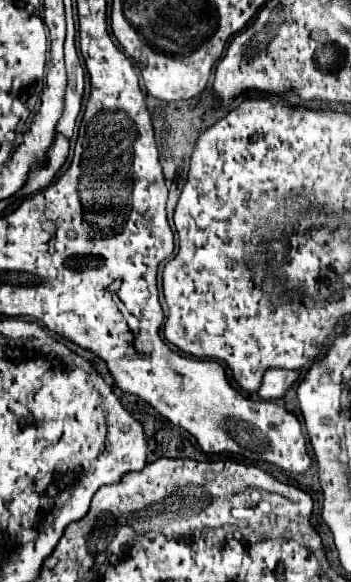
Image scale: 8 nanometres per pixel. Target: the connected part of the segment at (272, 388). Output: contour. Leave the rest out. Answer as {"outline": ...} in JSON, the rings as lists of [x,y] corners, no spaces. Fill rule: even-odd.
{"outline":[[[268,370],[268,374],[264,374],[264,382],[258,390],[258,396],[264,400],[284,398],[296,380],[298,380],[296,370]]]}

